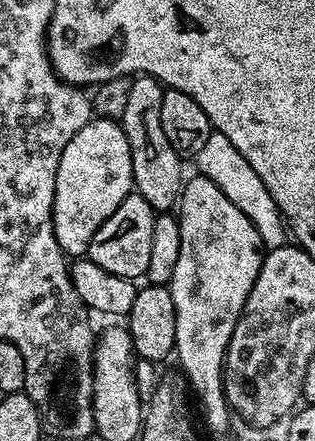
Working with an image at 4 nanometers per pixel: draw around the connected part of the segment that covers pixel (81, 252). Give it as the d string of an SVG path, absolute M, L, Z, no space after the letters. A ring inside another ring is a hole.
M92 118L88 124L81 126L77 134L73 134L73 142L65 146L61 154L61 162L57 166L55 179L55 197L53 198L53 234L61 246L61 250L69 258L87 256L87 247L93 242L93 234L101 230L101 226L125 202L125 198L133 192L133 162L129 150L129 138L123 133L123 125L118 120Z

